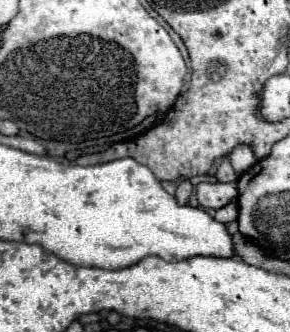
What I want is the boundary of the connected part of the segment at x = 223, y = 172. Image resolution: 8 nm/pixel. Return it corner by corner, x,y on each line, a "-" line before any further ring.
223,159
223,161
221,161
221,165
217,167
217,173
215,173
215,177
217,177
217,181
221,181
221,183
237,181
237,173
235,173
235,169
231,167
229,159

